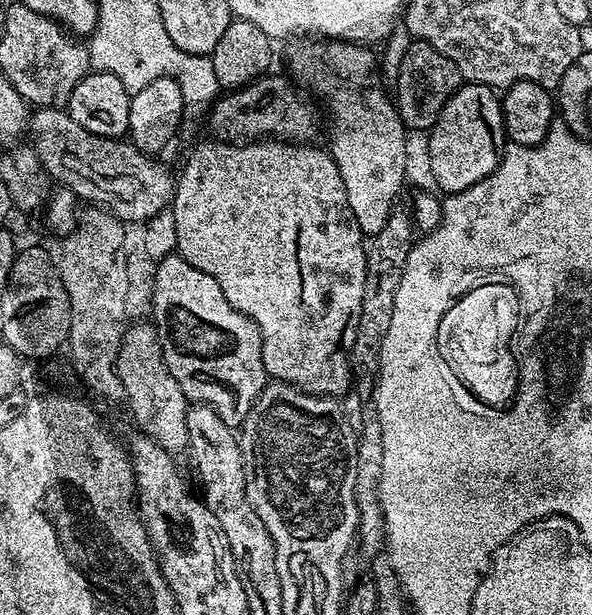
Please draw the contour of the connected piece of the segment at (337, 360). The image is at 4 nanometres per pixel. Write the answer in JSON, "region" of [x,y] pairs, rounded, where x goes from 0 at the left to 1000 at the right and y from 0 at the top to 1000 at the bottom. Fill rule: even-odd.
{"region":[[[356,228],[363,231],[343,231],[323,252],[316,257],[316,265],[309,270],[309,278],[299,283],[296,289],[296,314],[285,337],[292,358],[297,359],[297,390],[294,405],[319,429],[326,429],[326,436],[333,436],[340,442],[346,442],[353,449],[360,449],[360,455],[367,455],[367,462],[373,462],[373,475],[380,475],[380,488],[387,488],[387,494],[394,494],[394,501],[400,501],[414,514],[421,514],[434,527],[434,533],[441,540],[441,553],[444,564],[441,566],[441,579],[444,590],[451,600],[453,616],[468,621],[486,621],[490,628],[500,634],[514,634],[519,641],[541,641],[546,647],[571,649],[573,641],[579,641],[586,633],[595,633],[596,616],[593,611],[593,567],[596,566],[596,546],[603,546],[603,520],[610,520],[610,481],[617,475],[617,442],[620,441],[620,408],[617,405],[617,382],[608,377],[603,358],[596,358],[596,338],[590,338],[590,319],[583,319],[583,293],[576,293],[576,280],[569,273],[569,267],[559,257],[557,249],[551,242],[537,244],[532,234],[507,234],[502,231],[480,231],[476,228],[417,228],[405,234],[397,228]]]}

